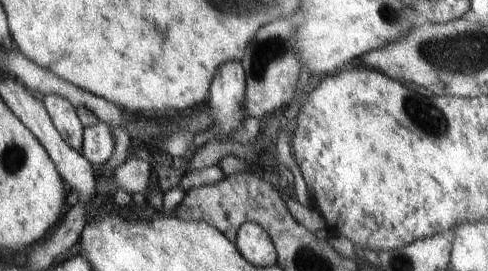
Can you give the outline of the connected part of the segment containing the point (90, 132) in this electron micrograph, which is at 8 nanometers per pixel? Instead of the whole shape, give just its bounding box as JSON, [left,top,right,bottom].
[80,122,115,165]

